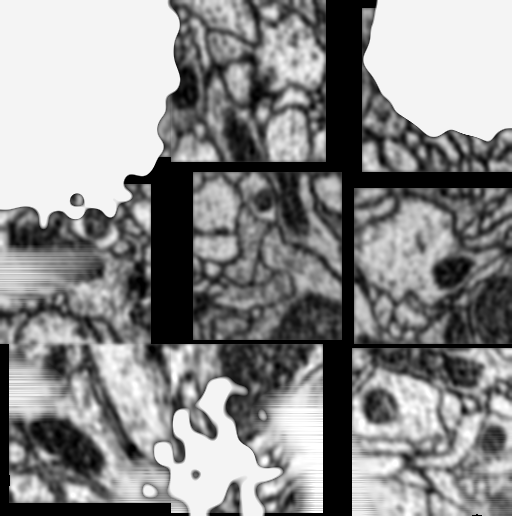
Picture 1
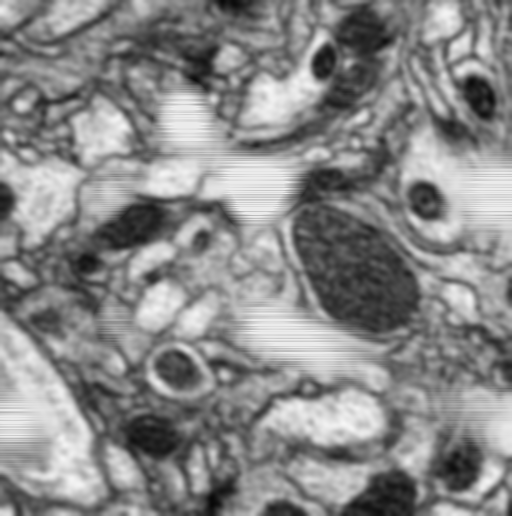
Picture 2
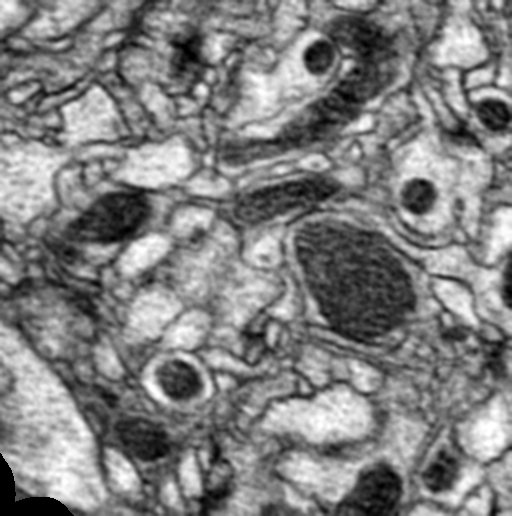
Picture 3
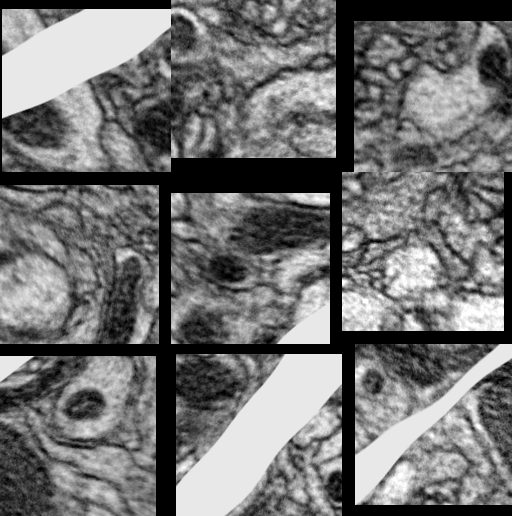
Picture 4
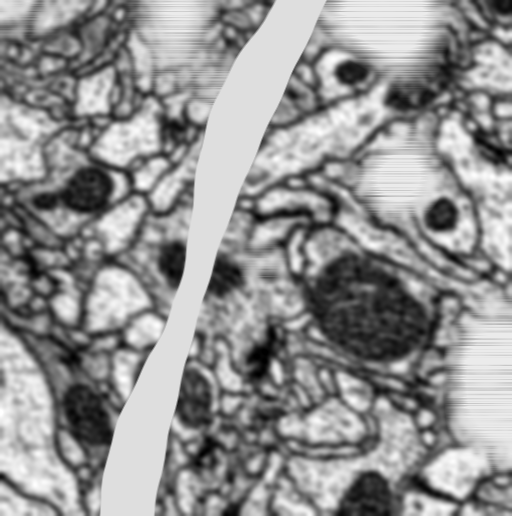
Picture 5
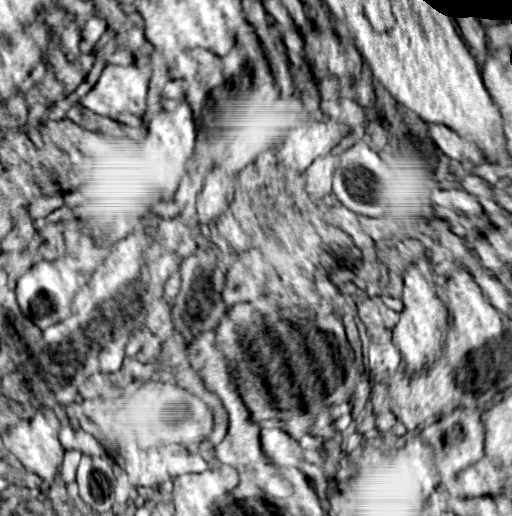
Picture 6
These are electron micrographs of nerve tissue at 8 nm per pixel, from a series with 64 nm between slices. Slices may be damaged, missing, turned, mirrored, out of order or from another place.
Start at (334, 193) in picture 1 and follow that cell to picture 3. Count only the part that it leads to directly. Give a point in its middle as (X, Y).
(206, 184)

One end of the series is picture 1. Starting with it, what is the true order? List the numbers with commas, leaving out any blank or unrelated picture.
1, 4, 2, 3, 6, 5

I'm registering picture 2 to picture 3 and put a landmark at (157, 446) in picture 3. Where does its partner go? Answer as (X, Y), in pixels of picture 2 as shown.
(163, 442)

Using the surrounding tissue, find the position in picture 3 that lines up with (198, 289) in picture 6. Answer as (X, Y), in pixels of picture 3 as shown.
(276, 193)

